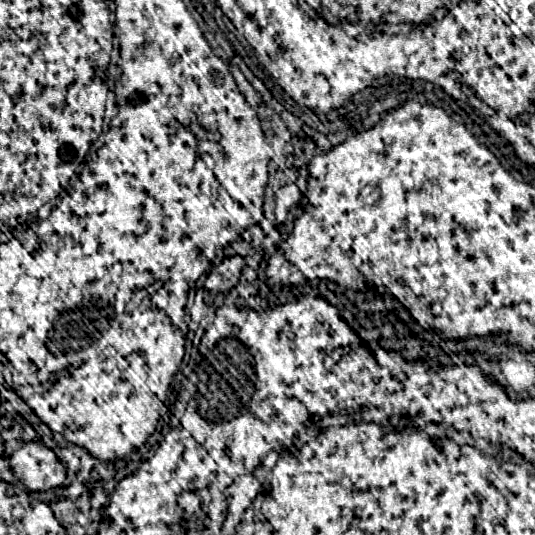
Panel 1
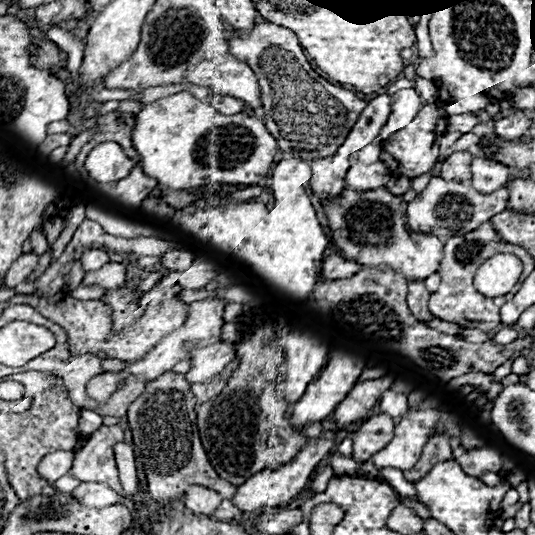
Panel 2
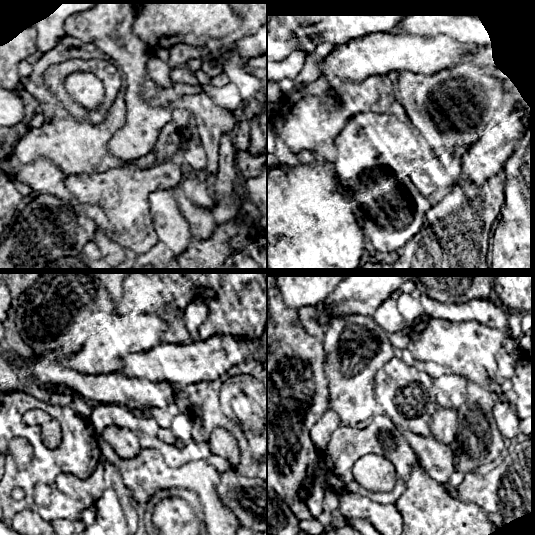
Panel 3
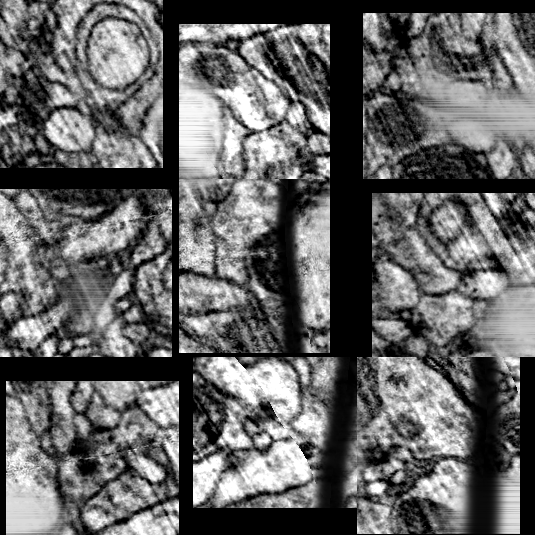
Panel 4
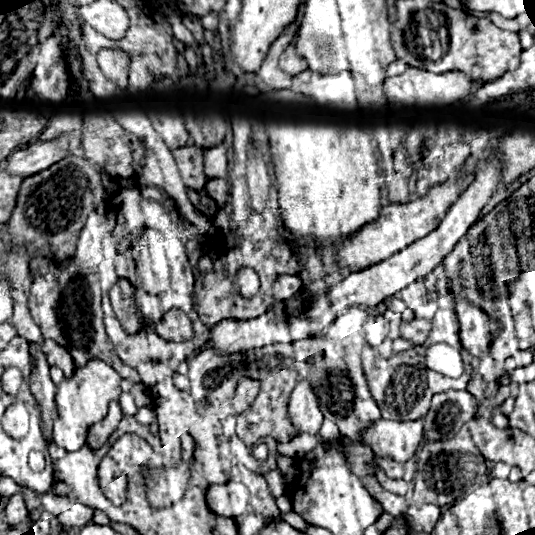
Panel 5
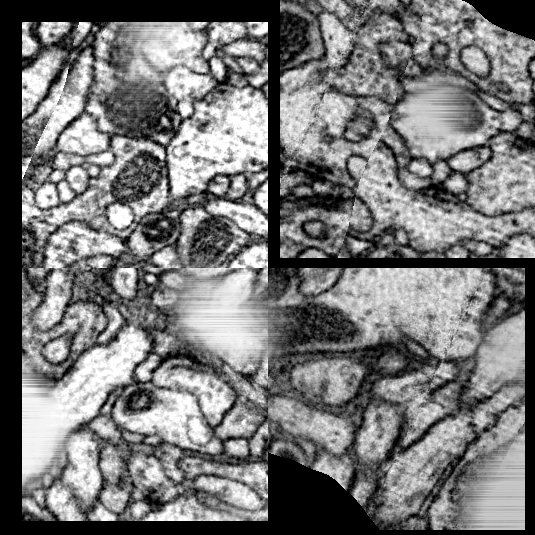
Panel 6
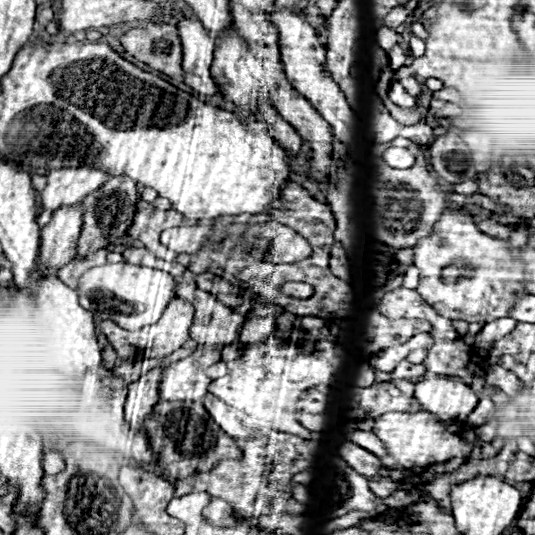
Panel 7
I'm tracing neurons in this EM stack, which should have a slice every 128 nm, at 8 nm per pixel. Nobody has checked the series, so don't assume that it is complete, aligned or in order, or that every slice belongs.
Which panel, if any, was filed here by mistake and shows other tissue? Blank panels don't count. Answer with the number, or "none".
1

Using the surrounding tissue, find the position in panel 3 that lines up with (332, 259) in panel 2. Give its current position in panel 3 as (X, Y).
(321, 323)

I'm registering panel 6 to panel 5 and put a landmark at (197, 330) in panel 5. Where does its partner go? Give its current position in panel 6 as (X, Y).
(356, 230)

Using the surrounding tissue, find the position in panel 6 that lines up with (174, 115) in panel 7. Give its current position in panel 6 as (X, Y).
(361, 333)

